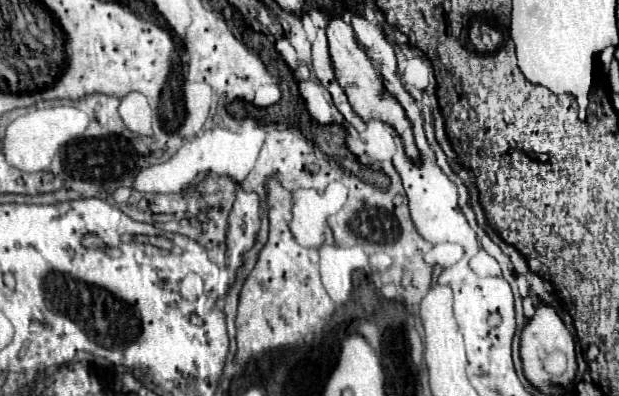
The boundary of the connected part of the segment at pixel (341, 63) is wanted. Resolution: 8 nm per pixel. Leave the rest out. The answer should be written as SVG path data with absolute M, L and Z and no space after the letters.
M333 18L327 26L327 36L329 36L329 50L331 50L331 58L333 58L333 66L335 66L335 74L337 74L337 82L345 88L347 96L349 96L349 102L353 106L353 110L363 118L363 120L369 120L369 118L377 118L381 122L387 122L391 124L399 136L403 138L403 144L405 144L405 152L409 158L417 158L419 152L417 152L417 146L413 142L413 134L411 134L411 124L409 120L405 118L405 112L401 108L401 104L383 92L381 88L381 78L379 74L375 72L369 56L361 50L361 46L355 42L353 38L353 30L351 30L351 24L349 22L343 22L343 18Z

